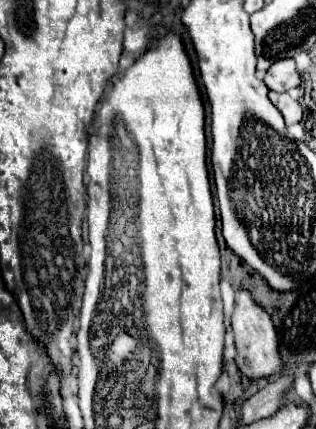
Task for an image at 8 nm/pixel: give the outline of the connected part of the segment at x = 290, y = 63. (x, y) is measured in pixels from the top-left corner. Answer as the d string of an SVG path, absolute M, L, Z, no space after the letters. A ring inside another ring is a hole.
M292 58L278 60L270 66L270 70L264 76L264 82L274 92L288 92L296 86L300 86L300 74L296 72L296 64Z

